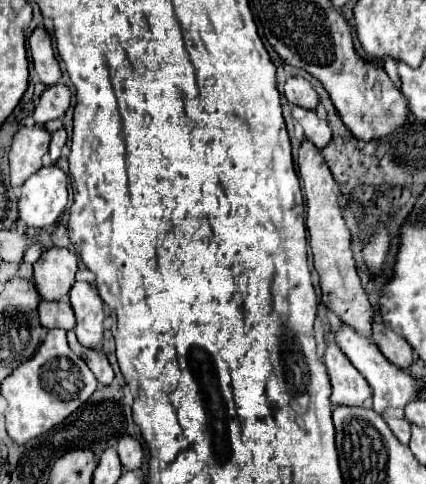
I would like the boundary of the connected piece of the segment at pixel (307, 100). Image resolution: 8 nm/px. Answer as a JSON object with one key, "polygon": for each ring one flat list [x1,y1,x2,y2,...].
{"polygon":[[301,76,289,78,285,84,285,96,291,104,301,106,305,110,315,110,319,106,319,94,315,88]]}

